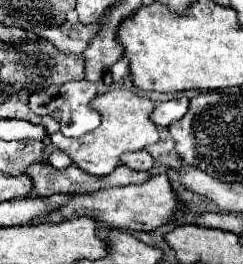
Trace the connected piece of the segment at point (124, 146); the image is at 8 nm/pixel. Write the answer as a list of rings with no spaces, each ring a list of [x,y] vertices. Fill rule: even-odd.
[[[119,86],[119,88],[113,88],[113,90],[97,96],[93,100],[93,106],[97,106],[97,110],[101,110],[101,126],[97,126],[97,130],[93,130],[81,138],[65,138],[61,132],[51,134],[51,142],[59,150],[69,154],[73,158],[73,162],[77,166],[81,166],[81,170],[85,170],[93,176],[107,176],[121,164],[121,154],[143,150],[151,144],[159,142],[157,126],[149,118],[155,104],[149,98],[137,96],[133,90]]]

